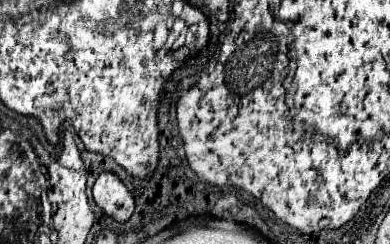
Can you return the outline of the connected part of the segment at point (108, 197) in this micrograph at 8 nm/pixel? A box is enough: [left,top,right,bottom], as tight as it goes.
[93,172,135,222]

